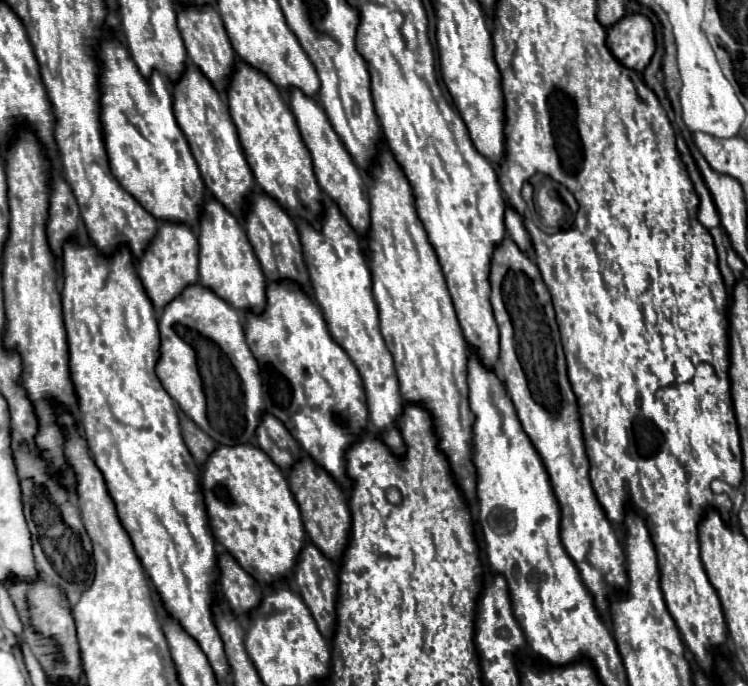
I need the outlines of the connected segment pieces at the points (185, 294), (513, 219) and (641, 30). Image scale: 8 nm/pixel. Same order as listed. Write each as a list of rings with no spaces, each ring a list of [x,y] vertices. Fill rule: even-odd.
[[[189,284],[177,298],[165,304],[159,320],[159,332],[161,346],[155,372],[173,402],[183,408],[183,412],[187,412],[187,416],[191,416],[191,420],[195,420],[195,424],[199,424],[199,428],[203,428],[203,432],[207,432],[217,444],[253,444],[253,434],[265,404],[259,364],[255,364],[255,358],[243,340],[241,314],[211,288]]]
[[[511,208],[505,210],[505,226],[507,226],[509,236],[515,240],[515,244],[523,252],[531,250],[531,244],[527,244],[527,230],[523,228],[523,220],[519,220],[519,214],[517,212],[511,212]]]
[[[627,12],[607,28],[607,46],[623,66],[641,72],[655,52],[653,32],[655,28],[647,16]]]

